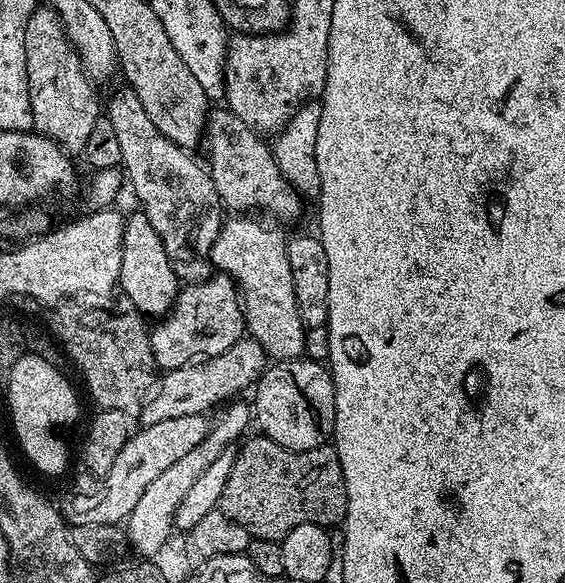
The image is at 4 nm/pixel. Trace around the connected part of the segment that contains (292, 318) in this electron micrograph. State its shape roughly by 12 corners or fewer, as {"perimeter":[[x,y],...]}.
{"perimeter":[[228,218],[209,260],[239,288],[245,331],[272,360],[304,354],[287,239]]}

